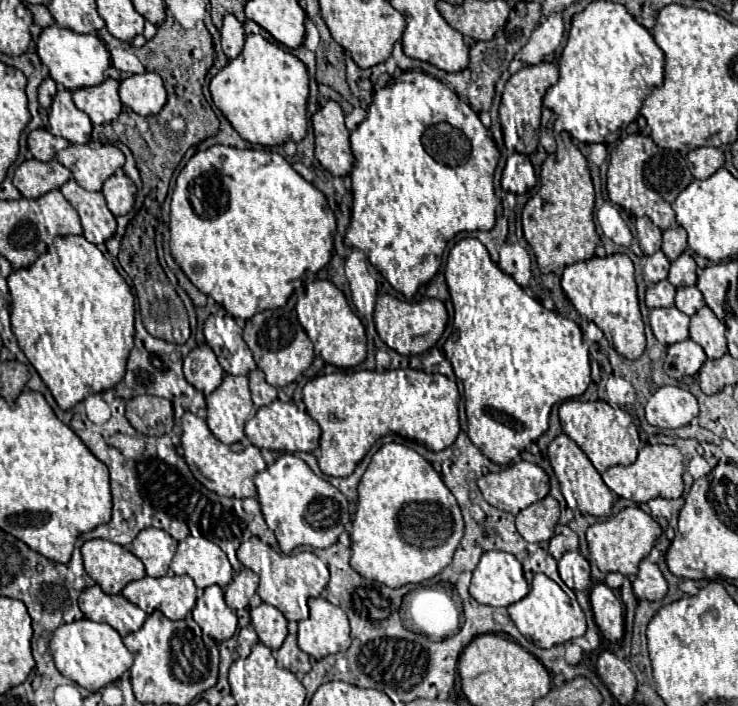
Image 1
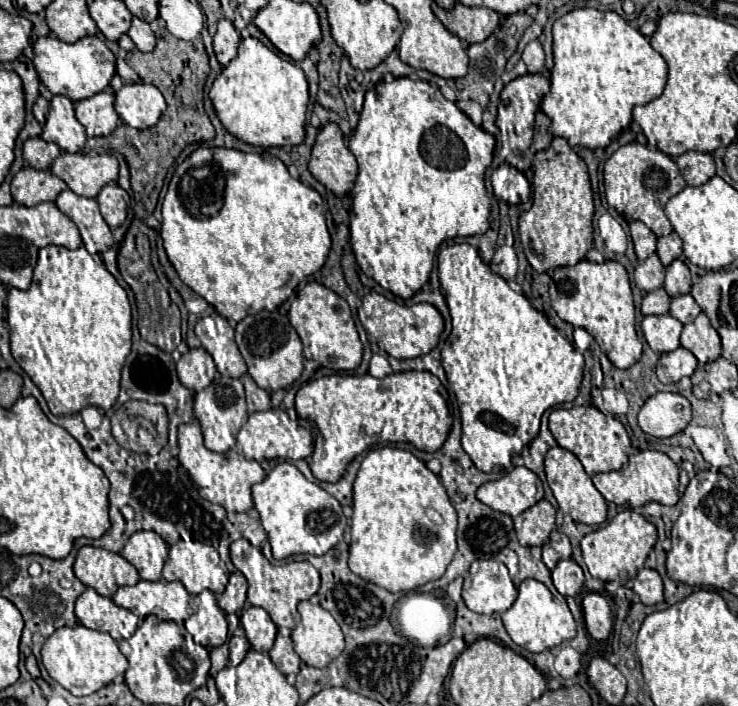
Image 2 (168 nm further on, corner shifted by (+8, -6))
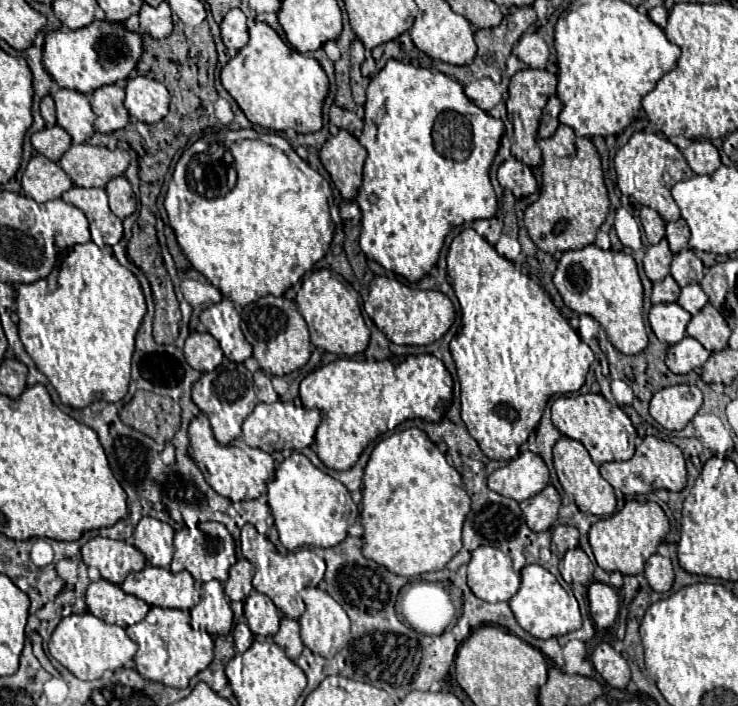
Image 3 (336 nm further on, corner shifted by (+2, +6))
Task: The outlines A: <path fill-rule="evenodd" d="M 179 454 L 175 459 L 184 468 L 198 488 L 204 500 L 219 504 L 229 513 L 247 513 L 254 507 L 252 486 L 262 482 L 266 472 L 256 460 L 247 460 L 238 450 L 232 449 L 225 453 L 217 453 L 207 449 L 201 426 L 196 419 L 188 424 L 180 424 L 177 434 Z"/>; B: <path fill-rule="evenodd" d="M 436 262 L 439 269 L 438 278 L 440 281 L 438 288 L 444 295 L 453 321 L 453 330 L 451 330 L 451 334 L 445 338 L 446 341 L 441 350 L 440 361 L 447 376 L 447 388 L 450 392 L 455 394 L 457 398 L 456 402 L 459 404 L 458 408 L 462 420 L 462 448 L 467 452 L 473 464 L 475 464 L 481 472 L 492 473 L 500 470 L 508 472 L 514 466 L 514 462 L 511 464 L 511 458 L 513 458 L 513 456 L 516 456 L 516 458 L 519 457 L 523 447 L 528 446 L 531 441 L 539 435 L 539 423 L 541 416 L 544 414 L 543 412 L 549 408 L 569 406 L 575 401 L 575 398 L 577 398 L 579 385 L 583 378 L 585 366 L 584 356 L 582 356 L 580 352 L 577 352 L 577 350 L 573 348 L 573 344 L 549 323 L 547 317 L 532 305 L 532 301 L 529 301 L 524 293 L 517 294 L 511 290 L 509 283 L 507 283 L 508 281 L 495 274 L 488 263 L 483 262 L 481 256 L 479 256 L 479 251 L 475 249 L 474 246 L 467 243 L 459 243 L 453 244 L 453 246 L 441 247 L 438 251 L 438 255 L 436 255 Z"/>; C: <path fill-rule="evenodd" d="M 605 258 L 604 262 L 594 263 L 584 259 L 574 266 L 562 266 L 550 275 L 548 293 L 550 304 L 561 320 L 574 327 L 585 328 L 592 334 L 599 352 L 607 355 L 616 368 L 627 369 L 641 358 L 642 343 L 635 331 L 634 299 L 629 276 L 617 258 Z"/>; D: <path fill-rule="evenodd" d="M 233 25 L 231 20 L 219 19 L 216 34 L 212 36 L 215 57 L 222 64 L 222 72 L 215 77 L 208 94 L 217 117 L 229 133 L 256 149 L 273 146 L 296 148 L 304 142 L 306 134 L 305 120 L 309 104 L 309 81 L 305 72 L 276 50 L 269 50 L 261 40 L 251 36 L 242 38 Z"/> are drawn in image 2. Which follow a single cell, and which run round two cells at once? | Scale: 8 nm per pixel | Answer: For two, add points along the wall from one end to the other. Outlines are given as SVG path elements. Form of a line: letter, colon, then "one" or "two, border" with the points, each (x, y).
A: one
B: one
C: one
D: two, border (242, 38), (237, 48), (237, 55), (222, 67)

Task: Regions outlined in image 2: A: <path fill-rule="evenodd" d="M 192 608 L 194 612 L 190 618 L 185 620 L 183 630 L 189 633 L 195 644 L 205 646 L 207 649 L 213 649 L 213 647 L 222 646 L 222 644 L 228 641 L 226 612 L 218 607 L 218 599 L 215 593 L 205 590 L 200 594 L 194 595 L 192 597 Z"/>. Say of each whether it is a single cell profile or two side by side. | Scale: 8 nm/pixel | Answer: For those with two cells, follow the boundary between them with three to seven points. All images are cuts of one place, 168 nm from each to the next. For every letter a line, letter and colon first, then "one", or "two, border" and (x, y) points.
A: one

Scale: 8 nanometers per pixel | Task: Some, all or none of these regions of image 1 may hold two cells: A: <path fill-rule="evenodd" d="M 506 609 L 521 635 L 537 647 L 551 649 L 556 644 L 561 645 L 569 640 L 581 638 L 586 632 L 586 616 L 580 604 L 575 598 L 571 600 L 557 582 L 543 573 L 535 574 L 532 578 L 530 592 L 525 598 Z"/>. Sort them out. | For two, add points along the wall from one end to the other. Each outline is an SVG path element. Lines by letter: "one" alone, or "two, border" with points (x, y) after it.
A: one

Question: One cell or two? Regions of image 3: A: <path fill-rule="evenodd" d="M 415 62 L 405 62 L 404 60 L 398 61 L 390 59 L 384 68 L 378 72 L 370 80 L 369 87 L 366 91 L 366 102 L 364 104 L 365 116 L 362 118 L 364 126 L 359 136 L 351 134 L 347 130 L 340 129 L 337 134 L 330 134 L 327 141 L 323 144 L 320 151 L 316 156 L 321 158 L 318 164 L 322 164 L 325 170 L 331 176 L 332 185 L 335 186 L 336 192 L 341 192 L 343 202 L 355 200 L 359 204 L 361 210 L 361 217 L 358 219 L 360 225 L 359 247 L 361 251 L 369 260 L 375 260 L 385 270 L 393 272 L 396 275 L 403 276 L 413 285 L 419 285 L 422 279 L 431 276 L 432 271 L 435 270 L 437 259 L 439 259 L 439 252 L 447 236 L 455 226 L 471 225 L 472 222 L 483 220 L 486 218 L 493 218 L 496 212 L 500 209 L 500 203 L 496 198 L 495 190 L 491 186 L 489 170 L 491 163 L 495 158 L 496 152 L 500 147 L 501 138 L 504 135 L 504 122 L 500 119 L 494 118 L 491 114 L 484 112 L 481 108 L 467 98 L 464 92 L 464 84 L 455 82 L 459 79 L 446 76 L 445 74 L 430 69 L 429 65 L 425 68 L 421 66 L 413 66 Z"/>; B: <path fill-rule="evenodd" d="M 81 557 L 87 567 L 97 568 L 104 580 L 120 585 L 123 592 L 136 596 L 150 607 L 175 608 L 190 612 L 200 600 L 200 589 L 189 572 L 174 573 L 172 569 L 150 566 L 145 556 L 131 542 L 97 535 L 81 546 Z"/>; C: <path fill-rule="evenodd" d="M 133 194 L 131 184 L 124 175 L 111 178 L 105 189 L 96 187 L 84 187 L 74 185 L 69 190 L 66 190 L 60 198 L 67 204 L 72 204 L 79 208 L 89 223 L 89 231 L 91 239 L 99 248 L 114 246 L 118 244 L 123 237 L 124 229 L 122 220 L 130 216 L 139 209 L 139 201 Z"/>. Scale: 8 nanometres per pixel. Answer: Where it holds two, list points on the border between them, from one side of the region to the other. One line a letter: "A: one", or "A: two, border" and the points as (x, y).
A: two, border (358, 136), (357, 141), (364, 148), (367, 155), (363, 165), (360, 188), (354, 199)
B: two, border (148, 565), (139, 571), (131, 571), (120, 585)
C: two, border (104, 189), (108, 207), (121, 220)

